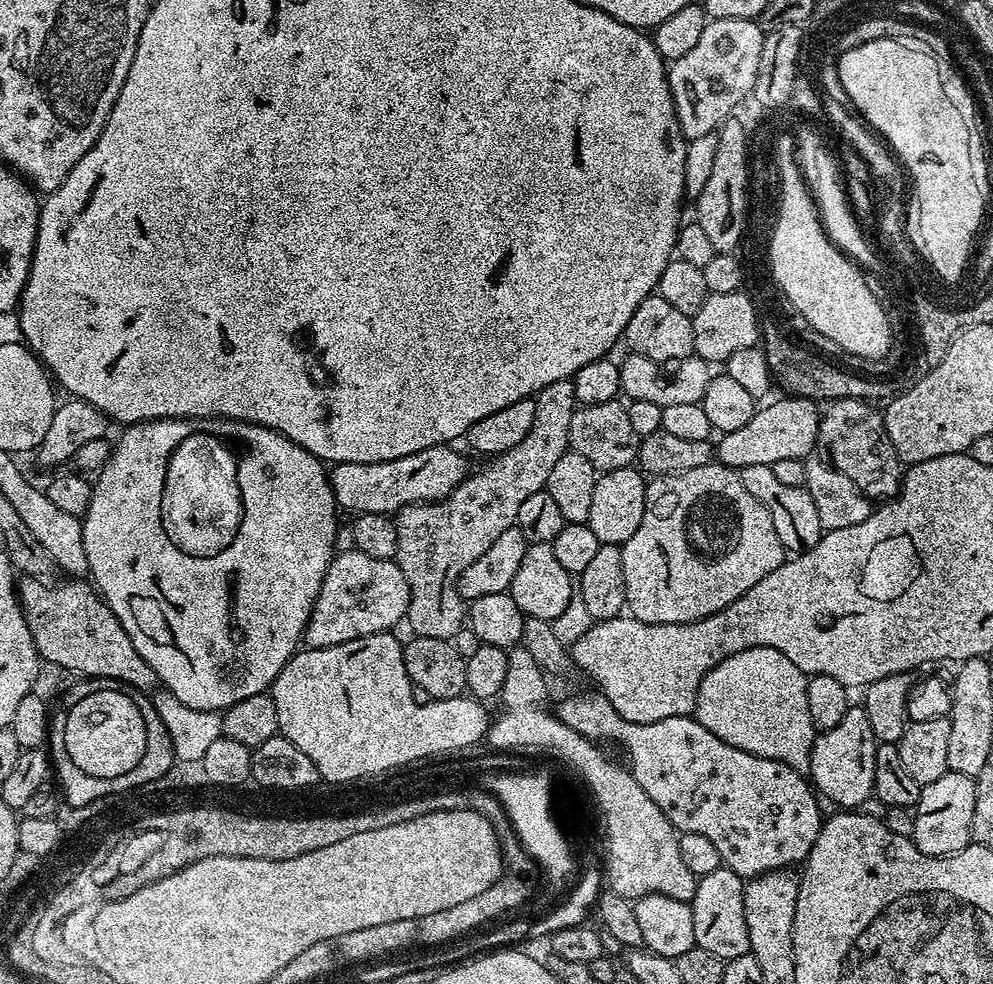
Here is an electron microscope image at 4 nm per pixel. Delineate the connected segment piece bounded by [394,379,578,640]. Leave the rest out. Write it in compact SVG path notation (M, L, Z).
M571 379L550 382L550 386L546 386L538 394L536 417L534 426L530 426L530 434L526 434L526 438L522 438L522 442L514 446L514 450L506 450L502 454L485 459L484 465L476 473L473 471L466 475L444 499L406 505L395 513L398 530L395 562L402 574L406 574L406 582L410 586L410 606L406 624L412 627L412 636L452 640L465 627L466 602L460 597L456 585L462 570L466 570L466 566L470 566L470 562L474 562L481 554L486 554L490 542L495 542L502 535L502 530L516 527L518 510L522 507L522 502L530 498L530 494L538 494L547 489L554 462L558 462L558 458L562 458L562 454L569 451L570 418L575 414L577 407Z

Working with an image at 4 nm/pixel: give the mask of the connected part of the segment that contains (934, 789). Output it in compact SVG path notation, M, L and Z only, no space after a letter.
M947 772L938 782L923 785L914 809L910 838L927 856L949 856L962 850L972 840L975 779L966 774Z

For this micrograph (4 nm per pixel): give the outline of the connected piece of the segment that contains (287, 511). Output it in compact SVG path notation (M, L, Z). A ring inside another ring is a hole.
M194 416L183 420L143 420L141 424L127 425L121 432L124 433L114 440L109 460L105 462L104 467L99 470L98 475L95 477L97 480L94 480L92 484L88 512L82 518L91 583L98 589L104 601L110 606L110 610L118 618L120 625L126 630L134 650L138 650L141 658L154 670L157 681L163 687L168 688L174 698L194 710L223 713L224 709L234 706L234 702L242 702L242 698L250 698L259 692L268 692L273 682L278 678L280 671L286 666L288 659L296 655L301 647L304 629L307 628L308 619L312 616L312 607L318 598L318 590L326 578L326 570L332 564L334 555L332 547L336 544L336 514L338 514L338 507L331 490L329 469L321 461L317 460L315 456L311 456L305 448L298 447L293 440L286 438L280 432L263 428L260 424L251 424L245 420L231 420L225 416Z

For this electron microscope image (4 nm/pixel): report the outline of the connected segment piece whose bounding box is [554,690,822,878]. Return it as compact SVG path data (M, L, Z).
M598 690L593 691L593 696L566 697L557 708L554 708L554 715L566 726L570 726L570 730L582 734L587 740L593 742L609 740L612 744L621 744L624 747L625 754L628 755L628 760L626 759L627 767L630 769L632 777L638 782L638 786L642 786L642 790L646 790L646 794L650 794L650 802L654 802L654 806L658 806L658 810L662 810L662 814L666 814L666 818L670 818L670 822L676 827L677 832L697 832L698 834L703 834L709 842L714 842L714 847L716 847L720 855L721 865L734 870L734 874L738 874L742 878L751 878L753 876L760 876L764 872L788 870L793 867L791 864L797 863L796 865L799 865L808 859L810 850L820 833L820 825L822 823L822 815L820 816L821 801L818 799L813 785L805 777L804 781L800 777L803 775L797 769L777 760L755 756L746 750L738 750L738 746L730 746L726 742L722 742L722 738L710 734L710 730L706 730L706 726L699 724L692 716L675 716L674 718L662 718L662 722L635 724L626 718L622 718L618 714L618 710L614 710L612 703Z

